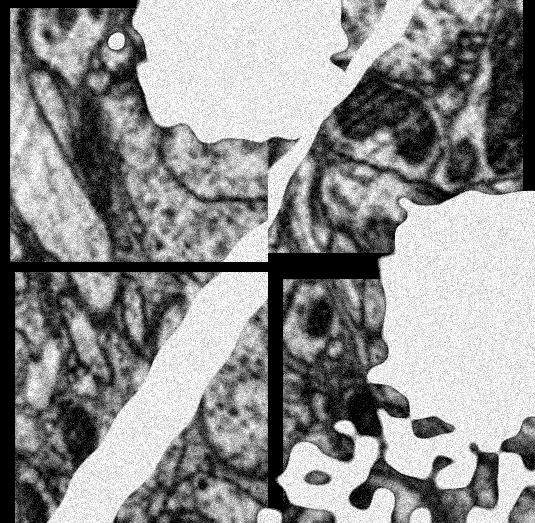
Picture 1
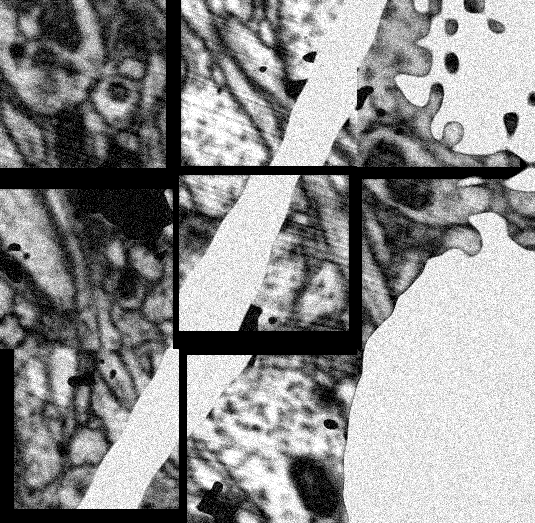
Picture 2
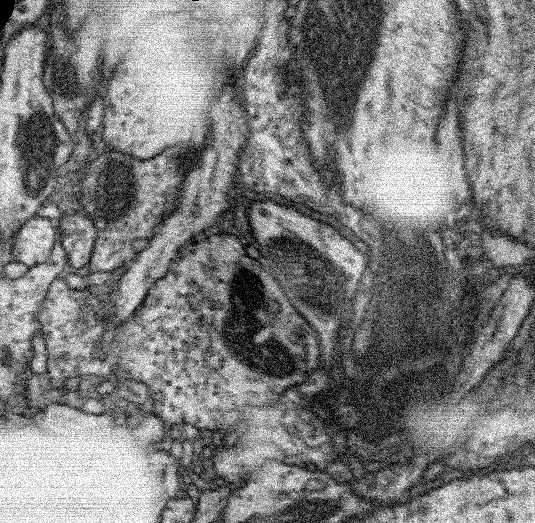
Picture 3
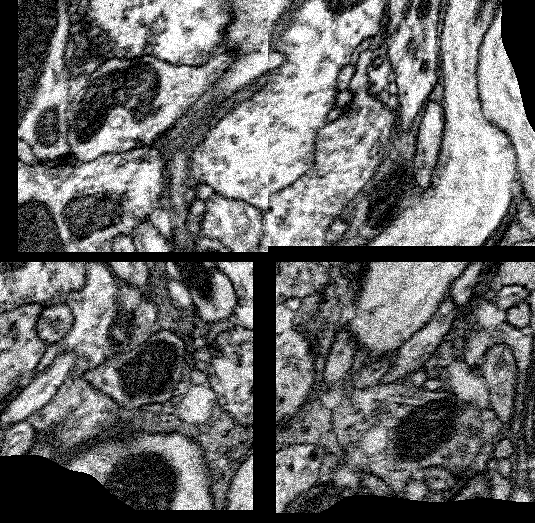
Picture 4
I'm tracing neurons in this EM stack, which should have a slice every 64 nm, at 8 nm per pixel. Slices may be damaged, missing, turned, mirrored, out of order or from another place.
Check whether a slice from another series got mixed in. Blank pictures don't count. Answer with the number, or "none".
3

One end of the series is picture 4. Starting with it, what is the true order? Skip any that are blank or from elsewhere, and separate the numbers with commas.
4, 1, 2

